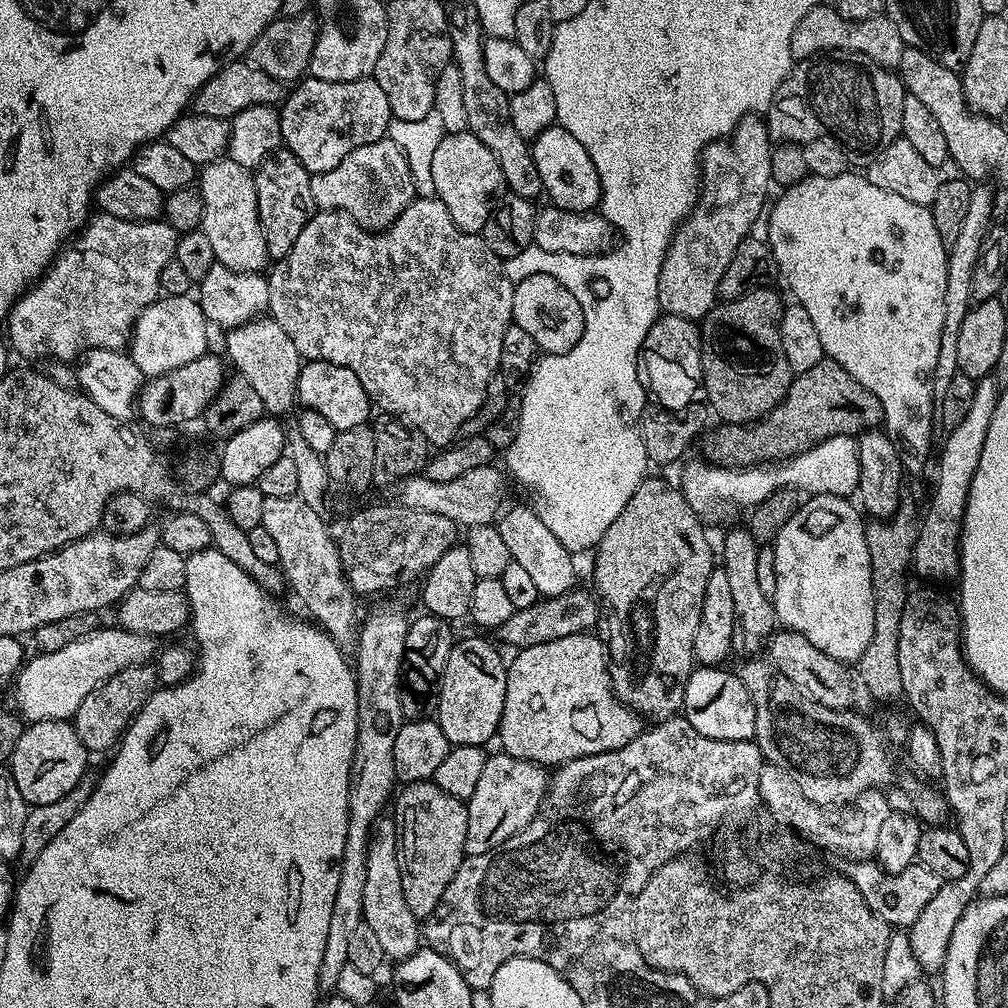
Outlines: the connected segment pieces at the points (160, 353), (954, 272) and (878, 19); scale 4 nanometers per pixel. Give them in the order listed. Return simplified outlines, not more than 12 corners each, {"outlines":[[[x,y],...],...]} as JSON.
{"outlines":[[[161,295],[136,319],[130,355],[155,378],[209,351],[191,295]],[[989,185],[971,189],[949,249],[943,326],[930,400],[956,373],[958,337],[972,305],[974,263],[994,222]],[[827,3],[790,38],[796,62],[861,52],[899,69],[904,39],[887,15],[847,20]]]}

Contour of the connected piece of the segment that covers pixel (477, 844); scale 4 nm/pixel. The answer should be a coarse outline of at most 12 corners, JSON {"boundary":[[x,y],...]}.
{"boundary":[[489,755],[466,802],[468,856],[499,848],[536,817],[545,765]]}

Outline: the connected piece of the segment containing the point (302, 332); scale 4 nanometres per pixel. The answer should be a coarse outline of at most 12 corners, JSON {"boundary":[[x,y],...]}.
{"boundary":[[435,198],[313,211],[267,273],[305,361],[448,446],[514,284]]}

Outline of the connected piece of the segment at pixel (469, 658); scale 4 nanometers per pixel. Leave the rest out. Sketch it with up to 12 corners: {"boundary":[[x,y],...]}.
{"boundary":[[480,636],[457,639],[434,717],[449,745],[500,730],[508,664]]}

